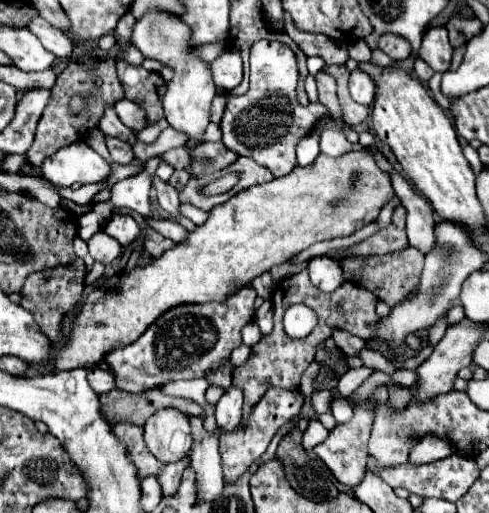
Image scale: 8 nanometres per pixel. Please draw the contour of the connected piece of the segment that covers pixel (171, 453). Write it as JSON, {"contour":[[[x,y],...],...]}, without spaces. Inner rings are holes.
{"contour":[[[173,407],[159,409],[145,423],[145,443],[161,463],[183,459],[191,449],[189,417]]]}

